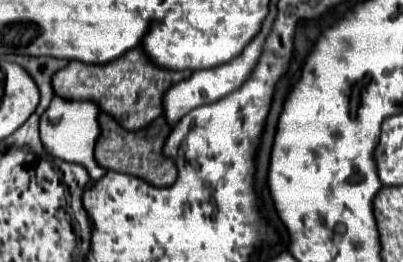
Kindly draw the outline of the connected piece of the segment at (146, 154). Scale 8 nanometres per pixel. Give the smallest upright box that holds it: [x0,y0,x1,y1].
[94,113,176,187]

